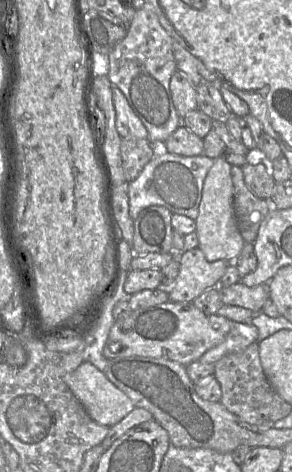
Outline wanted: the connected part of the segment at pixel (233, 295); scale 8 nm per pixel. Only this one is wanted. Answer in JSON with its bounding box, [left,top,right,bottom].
[220,282,269,314]

